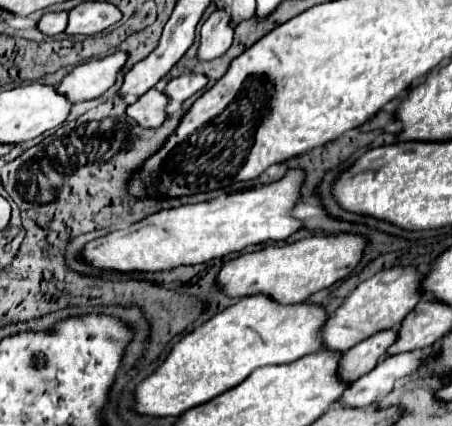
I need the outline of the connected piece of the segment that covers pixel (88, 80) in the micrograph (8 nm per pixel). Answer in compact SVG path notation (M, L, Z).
M115 52L101 60L91 60L75 66L59 84L61 96L69 96L73 104L93 100L115 84L117 72L127 60L125 52Z

